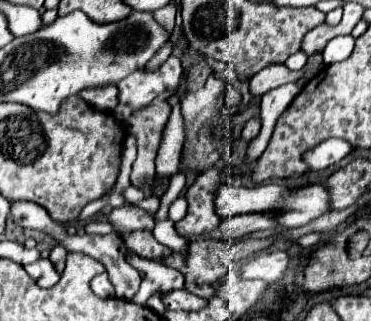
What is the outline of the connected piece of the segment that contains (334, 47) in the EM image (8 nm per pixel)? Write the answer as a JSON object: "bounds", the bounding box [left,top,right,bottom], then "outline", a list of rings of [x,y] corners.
{"bounds":[323,34,355,62],"outline":[[[351,34],[347,36],[335,36],[331,42],[327,42],[325,50],[323,50],[323,60],[335,60],[341,62],[345,58],[351,56],[355,46],[355,38]]]}

